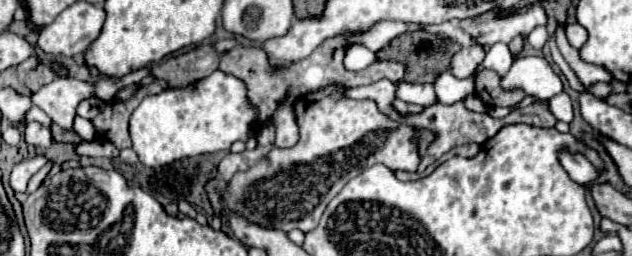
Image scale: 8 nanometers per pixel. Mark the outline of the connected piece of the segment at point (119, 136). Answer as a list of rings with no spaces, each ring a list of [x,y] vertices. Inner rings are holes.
[[[153,82],[149,86],[143,86],[135,98],[121,102],[121,100],[111,100],[107,102],[107,108],[93,118],[93,126],[97,130],[97,136],[103,140],[113,142],[117,148],[131,148],[131,136],[129,136],[129,116],[137,108],[137,104],[147,96],[147,94],[157,94],[161,90],[169,88],[167,82]]]

